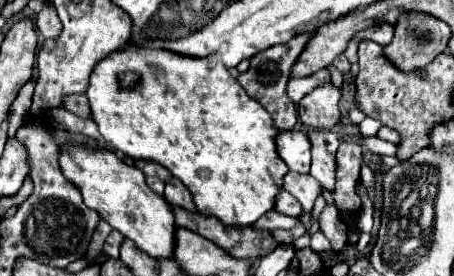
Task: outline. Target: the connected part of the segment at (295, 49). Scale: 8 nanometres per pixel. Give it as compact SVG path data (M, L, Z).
M298 33L294 39L290 39L288 43L280 43L280 45L274 45L274 47L268 47L264 49L262 53L254 55L250 59L250 67L248 71L240 73L238 75L238 83L246 89L246 93L256 99L270 115L272 115L272 121L274 121L274 127L280 129L280 131L290 131L294 129L296 121L298 121L298 109L296 109L296 103L288 97L286 93L286 87L288 87L288 81L290 81L290 73L292 73L292 67L294 63L298 61L300 53L304 51L306 43L310 41L314 33Z

